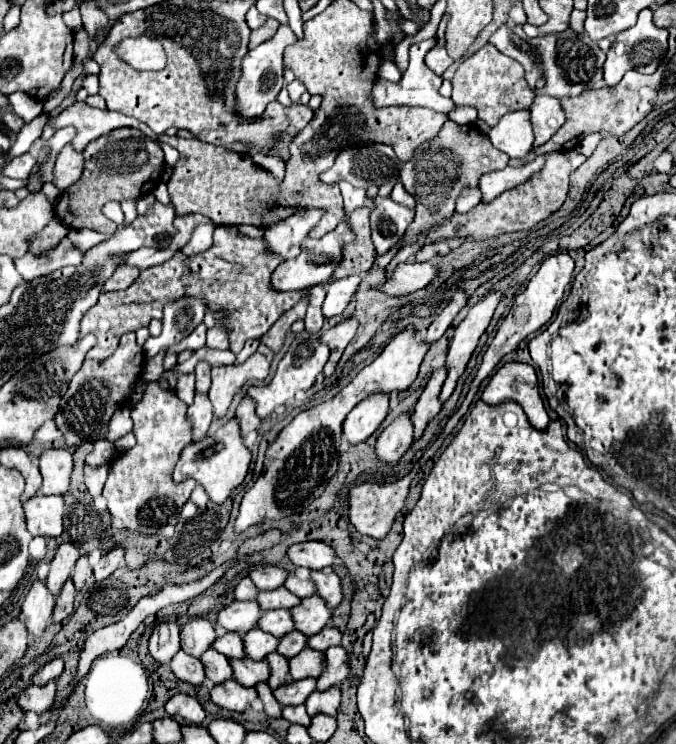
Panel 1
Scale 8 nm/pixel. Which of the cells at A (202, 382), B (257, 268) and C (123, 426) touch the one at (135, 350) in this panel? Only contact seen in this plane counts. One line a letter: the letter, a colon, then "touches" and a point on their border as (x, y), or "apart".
A: apart
B: touches (113, 351)
C: touches (111, 417)

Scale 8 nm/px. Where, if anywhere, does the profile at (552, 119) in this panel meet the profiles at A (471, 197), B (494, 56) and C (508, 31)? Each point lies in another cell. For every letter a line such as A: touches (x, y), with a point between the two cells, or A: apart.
A: apart
B: touches (532, 102)
C: touches (548, 95)

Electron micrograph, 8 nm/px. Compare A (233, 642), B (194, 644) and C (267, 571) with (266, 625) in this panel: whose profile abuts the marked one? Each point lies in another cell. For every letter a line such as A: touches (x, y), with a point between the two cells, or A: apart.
A: apart
B: apart
C: apart

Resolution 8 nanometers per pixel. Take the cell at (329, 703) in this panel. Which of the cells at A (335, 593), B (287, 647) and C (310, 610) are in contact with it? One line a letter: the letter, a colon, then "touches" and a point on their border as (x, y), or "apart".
A: apart
B: apart
C: apart

